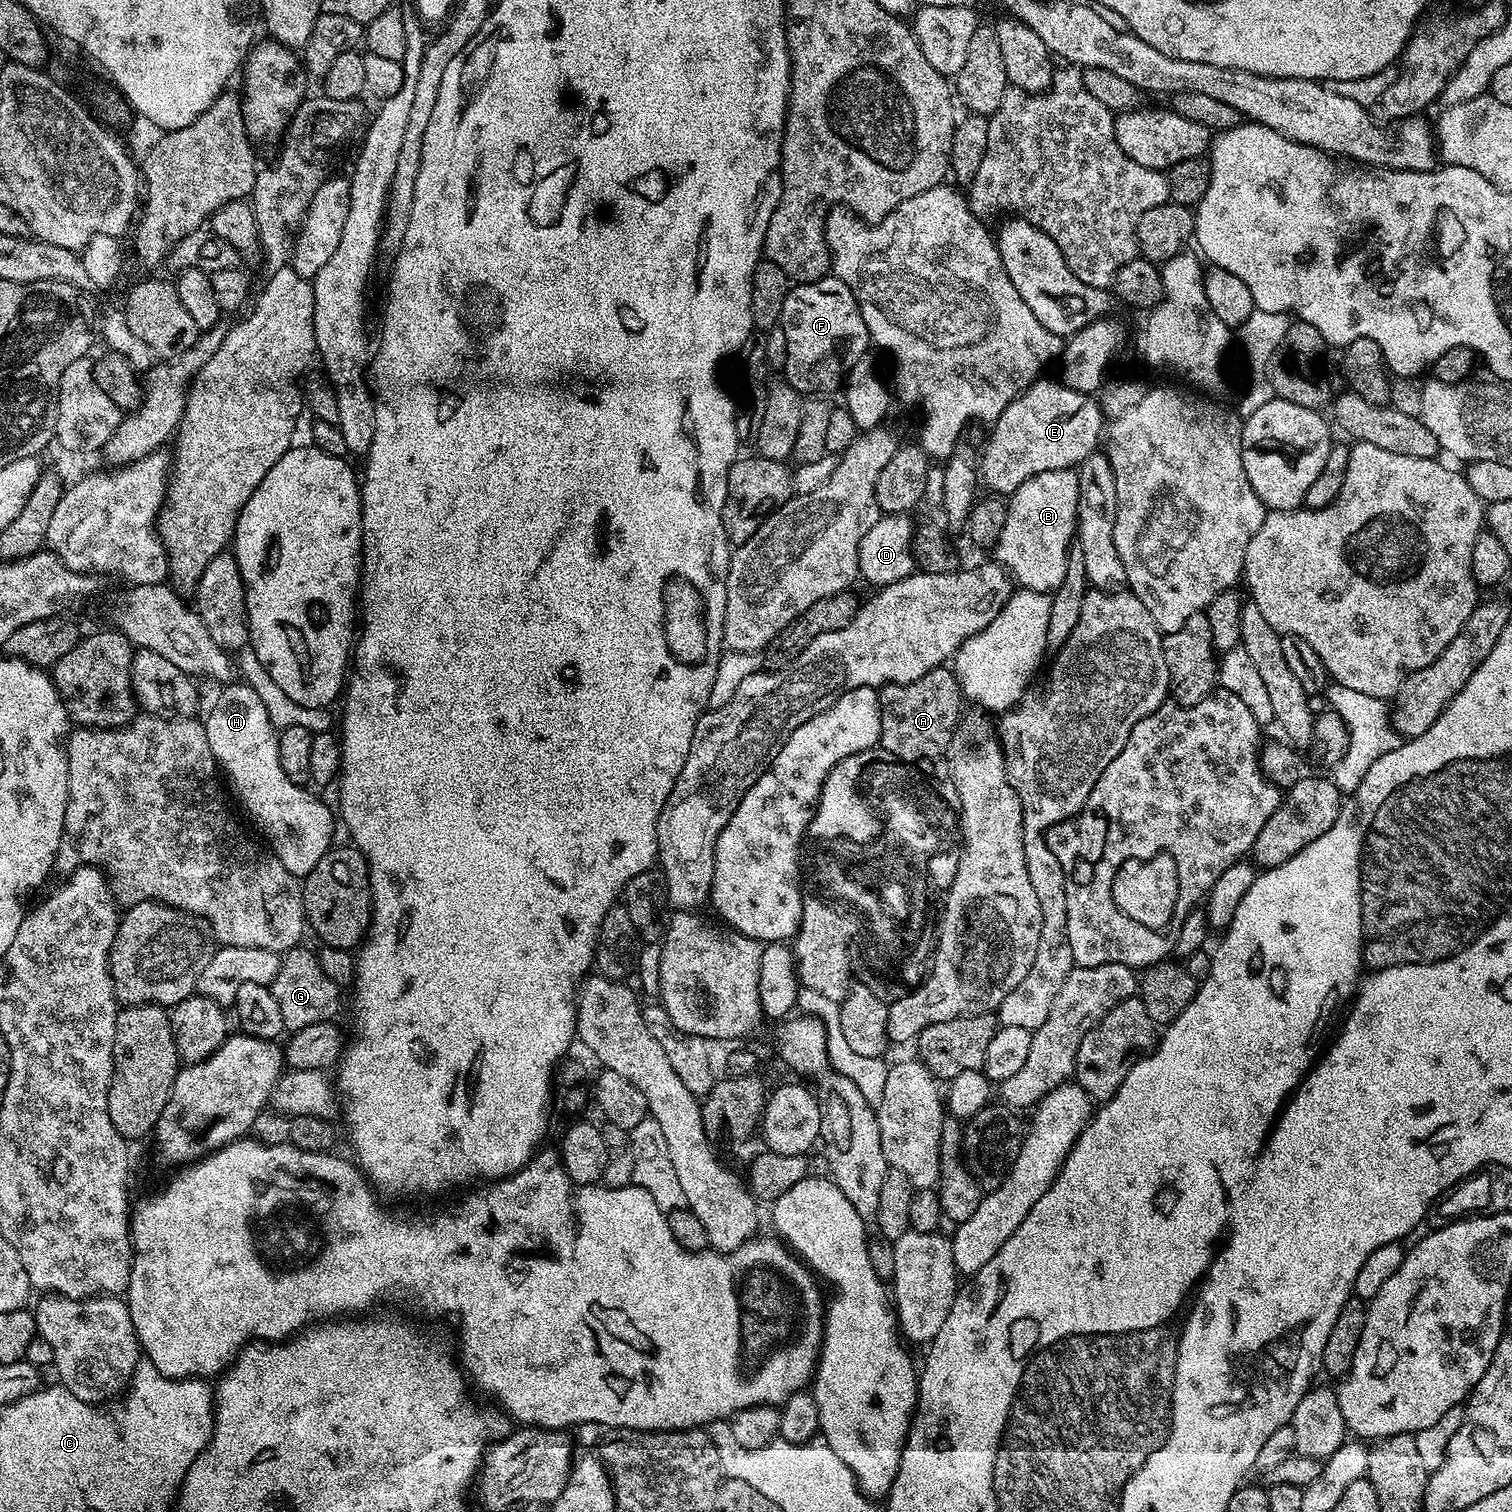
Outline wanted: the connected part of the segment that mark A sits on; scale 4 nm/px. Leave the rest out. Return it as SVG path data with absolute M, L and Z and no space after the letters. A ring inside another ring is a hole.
M941 666L922 674L914 682L886 684L879 689L880 742L879 747L894 754L903 764L920 766L922 770L944 778L950 772L952 737L960 726L962 693L955 671Z

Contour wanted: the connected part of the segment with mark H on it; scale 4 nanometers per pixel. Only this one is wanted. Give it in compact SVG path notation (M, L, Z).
M232 682L221 688L224 689L213 702L208 720L203 721L219 771L226 780L228 775L241 806L264 831L272 855L290 870L290 874L306 877L333 847L333 809L317 793L315 796L307 792L309 789L305 785L286 778L286 770L282 770L282 762L278 762L278 730L270 722L262 698L243 682Z

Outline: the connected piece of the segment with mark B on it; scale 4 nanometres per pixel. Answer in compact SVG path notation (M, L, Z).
M1071 468L1038 474L1022 482L1022 486L1018 486L1018 490L1011 493L1007 501L1006 526L1002 526L1000 541L994 545L994 560L1008 571L1008 575L1021 589L1051 594L1058 586L1062 586L1062 578L1066 578L1068 550L1077 535L1078 496L1079 474Z

